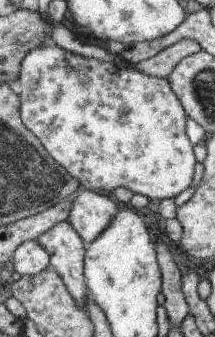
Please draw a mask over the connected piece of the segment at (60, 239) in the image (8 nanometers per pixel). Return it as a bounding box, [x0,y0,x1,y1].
[35,220,87,309]

